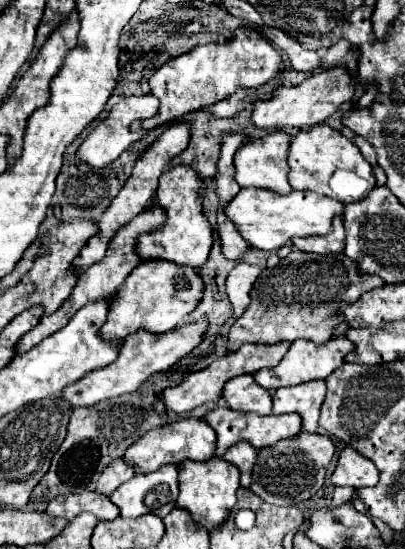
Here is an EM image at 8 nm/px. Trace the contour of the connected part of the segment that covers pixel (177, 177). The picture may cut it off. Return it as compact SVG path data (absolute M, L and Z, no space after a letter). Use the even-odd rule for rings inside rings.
M174 166L160 176L160 188L156 192L154 204L160 204L166 210L166 224L156 232L140 236L136 252L142 256L142 260L164 258L174 264L194 266L194 268L206 262L210 248L214 244L214 238L212 238L214 230L206 214L202 212L202 194L200 194L202 186L204 186L204 180L190 166Z

